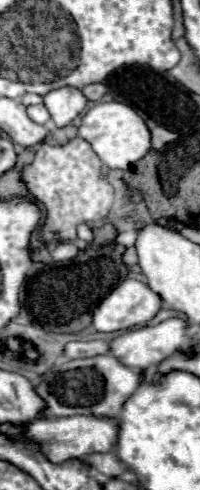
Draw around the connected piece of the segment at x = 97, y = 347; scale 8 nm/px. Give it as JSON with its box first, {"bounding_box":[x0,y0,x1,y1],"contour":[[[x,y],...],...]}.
{"bounding_box":[66,339,110,359],"contour":[[[96,339],[96,341],[72,341],[72,343],[66,345],[66,357],[70,357],[70,359],[94,357],[94,355],[102,355],[102,353],[110,353],[108,341],[102,341],[102,339]]]}

